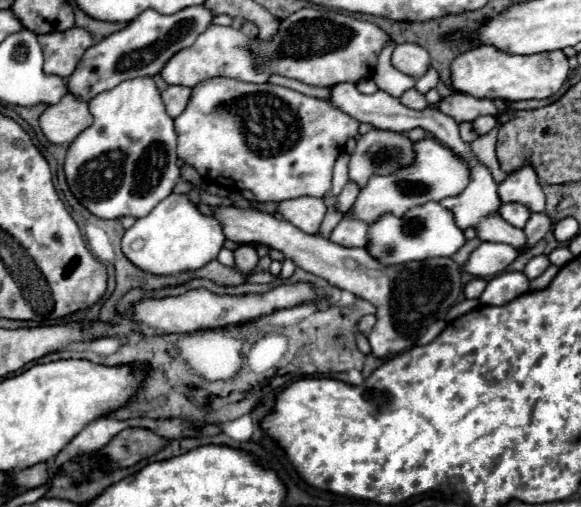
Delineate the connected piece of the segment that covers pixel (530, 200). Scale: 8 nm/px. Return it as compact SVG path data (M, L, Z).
M524 164L510 172L506 180L498 184L498 198L502 202L522 202L532 212L544 212L544 192L534 166Z

